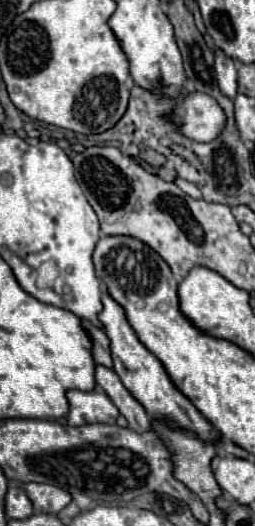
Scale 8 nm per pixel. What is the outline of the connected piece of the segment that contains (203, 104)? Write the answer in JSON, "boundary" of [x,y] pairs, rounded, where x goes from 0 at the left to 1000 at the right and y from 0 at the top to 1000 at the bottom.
{"boundary":[[[788,175],[733,179],[702,194],[702,205],[718,209],[718,221],[678,217],[678,232],[725,247],[733,262],[773,270],[827,270],[875,255],[890,221],[827,183]]]}

